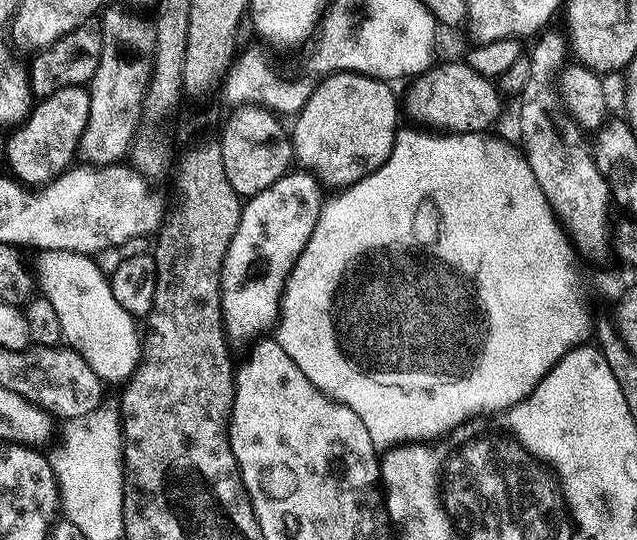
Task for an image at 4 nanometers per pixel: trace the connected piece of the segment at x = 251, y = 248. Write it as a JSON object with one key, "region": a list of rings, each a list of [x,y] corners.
{"region":[[[302,168],[291,169],[276,184],[264,188],[264,192],[256,192],[256,196],[245,199],[242,204],[242,219],[236,228],[236,236],[232,236],[232,244],[228,244],[228,252],[222,265],[222,320],[227,335],[263,333],[266,325],[273,323],[278,317],[282,289],[286,277],[290,274],[294,262],[300,256],[316,228],[316,220],[320,220],[324,201],[324,186],[313,173]]]}

